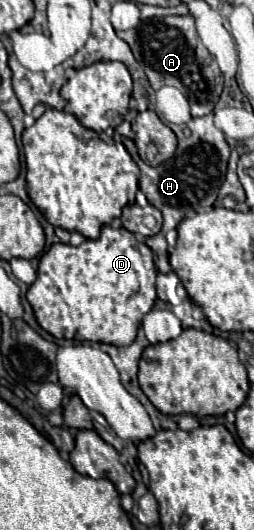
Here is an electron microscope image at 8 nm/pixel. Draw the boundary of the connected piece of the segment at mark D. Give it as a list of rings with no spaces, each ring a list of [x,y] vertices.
[[[105,225],[101,229],[99,239],[95,241],[85,239],[79,247],[65,243],[53,245],[39,261],[37,279],[27,291],[27,301],[33,307],[37,323],[57,339],[99,341],[123,347],[135,341],[143,315],[153,309],[153,303],[157,299],[155,277],[157,269],[153,263],[151,249],[145,243],[139,243],[131,231],[123,227],[115,229],[111,225]]]

